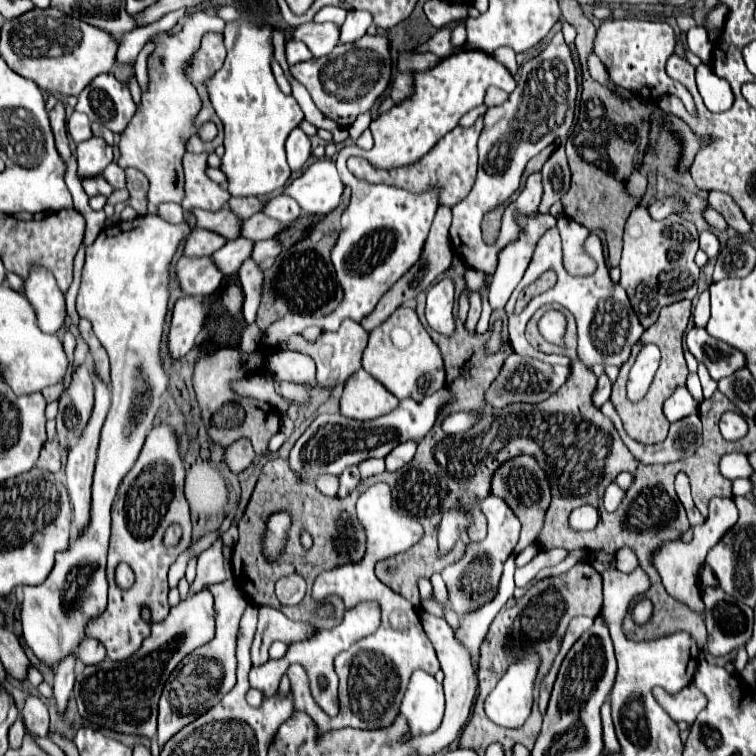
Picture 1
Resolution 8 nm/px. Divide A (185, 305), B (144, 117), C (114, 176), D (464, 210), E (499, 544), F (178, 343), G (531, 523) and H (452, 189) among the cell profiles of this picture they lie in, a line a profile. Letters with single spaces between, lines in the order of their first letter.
A F
B
C
D
E
G
H

